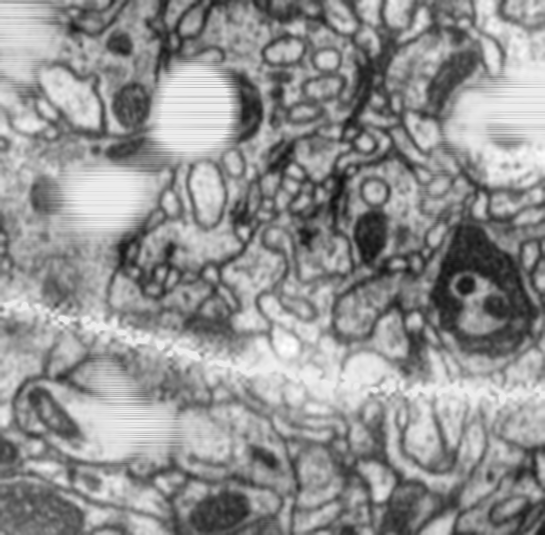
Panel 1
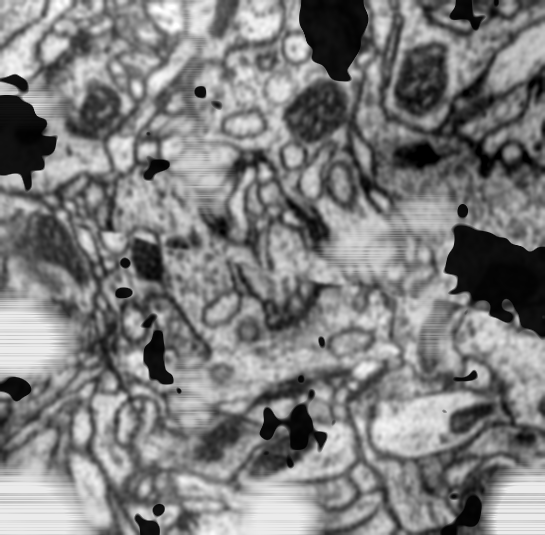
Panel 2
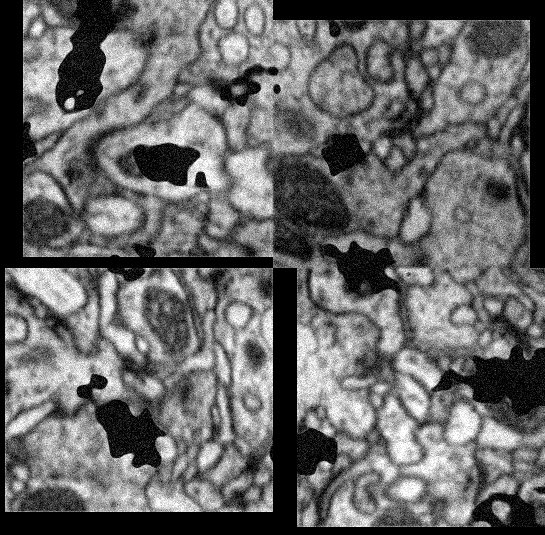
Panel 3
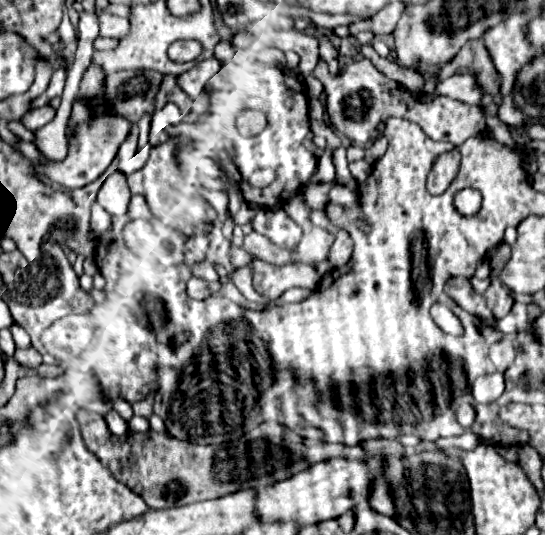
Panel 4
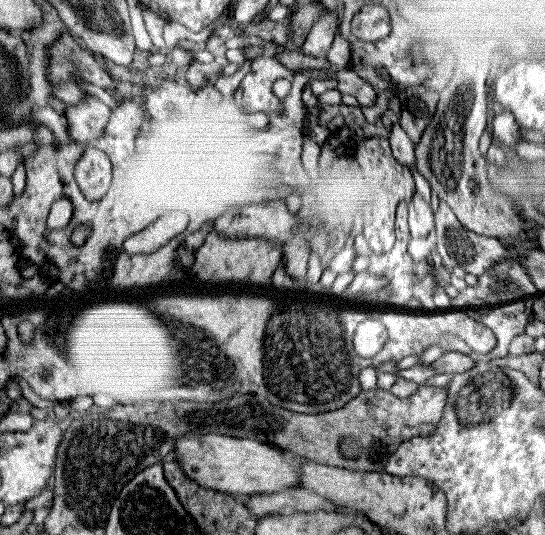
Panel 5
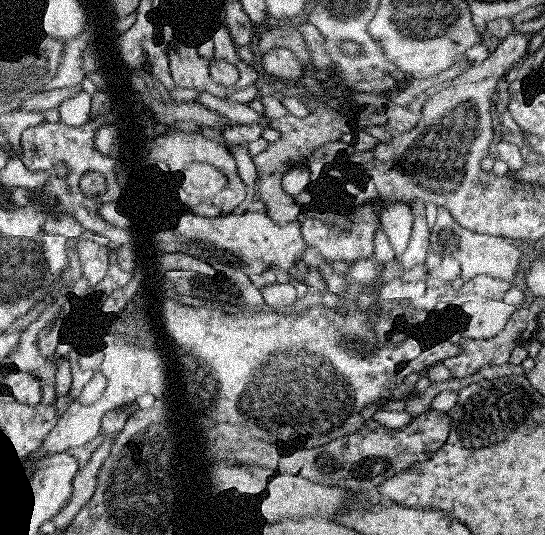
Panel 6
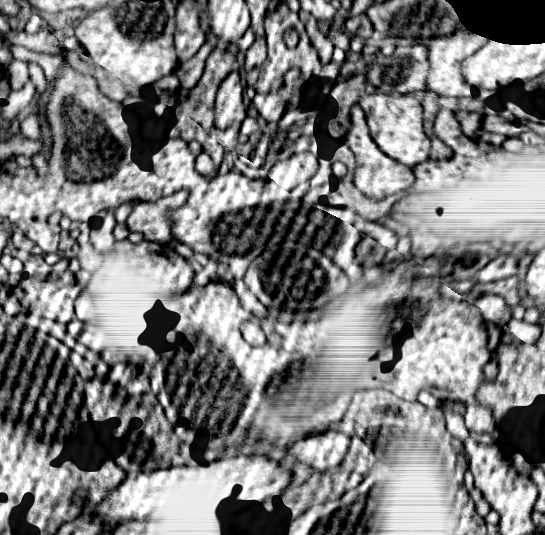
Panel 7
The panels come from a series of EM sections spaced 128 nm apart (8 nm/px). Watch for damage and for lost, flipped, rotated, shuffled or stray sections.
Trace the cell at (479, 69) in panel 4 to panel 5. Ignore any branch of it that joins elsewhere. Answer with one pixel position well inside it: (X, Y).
(67, 55)

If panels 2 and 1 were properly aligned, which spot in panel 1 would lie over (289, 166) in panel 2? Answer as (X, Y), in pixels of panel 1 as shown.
(258, 162)

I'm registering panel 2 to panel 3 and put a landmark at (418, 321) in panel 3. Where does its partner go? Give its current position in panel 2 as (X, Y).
(172, 64)

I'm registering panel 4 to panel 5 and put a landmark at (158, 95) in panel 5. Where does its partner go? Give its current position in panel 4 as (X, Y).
(371, 90)

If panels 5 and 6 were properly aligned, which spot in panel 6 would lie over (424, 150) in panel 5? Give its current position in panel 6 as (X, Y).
(415, 154)

